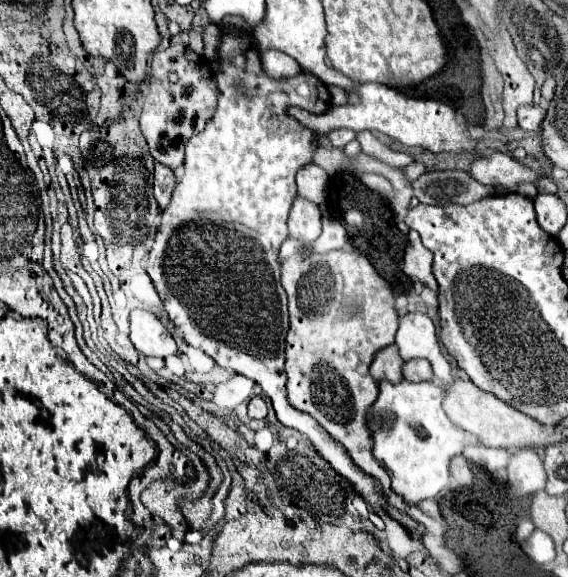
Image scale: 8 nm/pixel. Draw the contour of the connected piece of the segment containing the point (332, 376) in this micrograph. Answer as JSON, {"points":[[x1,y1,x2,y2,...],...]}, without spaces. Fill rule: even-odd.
{"points":[[335,250,329,254,313,254,313,252,299,252,285,262,281,262,283,272,283,288,289,298,289,334,287,334,287,394,291,406,297,410,303,410,311,414,333,440,343,444,351,460,369,476,377,478,383,486,383,494,387,496,387,502,395,506,399,512,407,514,409,518,417,520,427,528,429,534,441,534,441,526,437,526,429,516,425,516,417,506,403,504,403,498,397,496,391,490,391,480,387,472,371,458,371,434,367,430,365,416,369,412,369,406,375,402,379,394,377,380,369,374,371,360,377,350,383,346,393,344,395,332,397,332,397,312,395,312,395,296,391,292,391,286,387,280,383,280,377,270,371,266,371,274,365,274,365,262,369,262,363,254,347,252,347,250]]}

